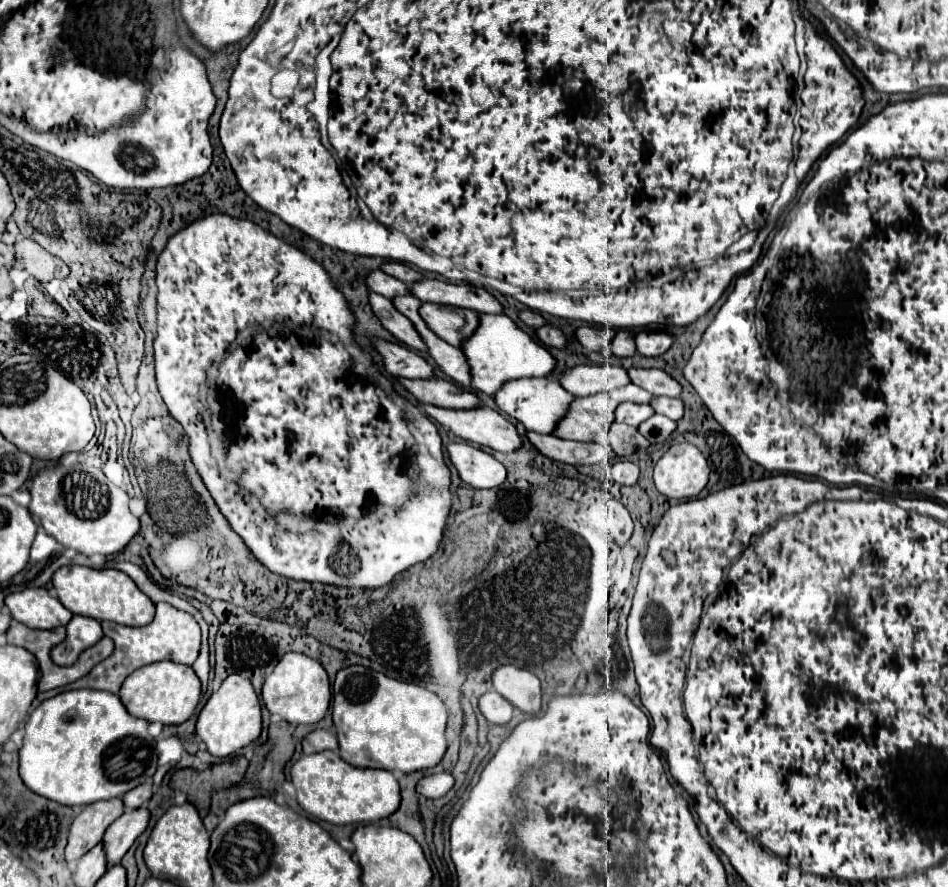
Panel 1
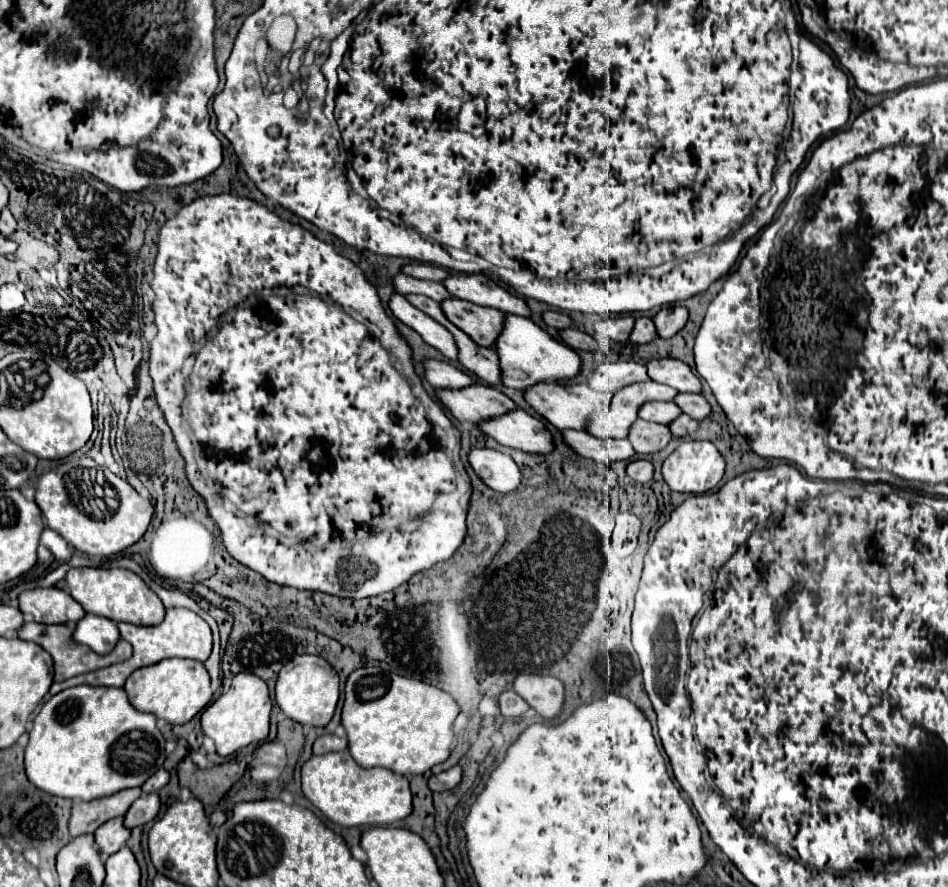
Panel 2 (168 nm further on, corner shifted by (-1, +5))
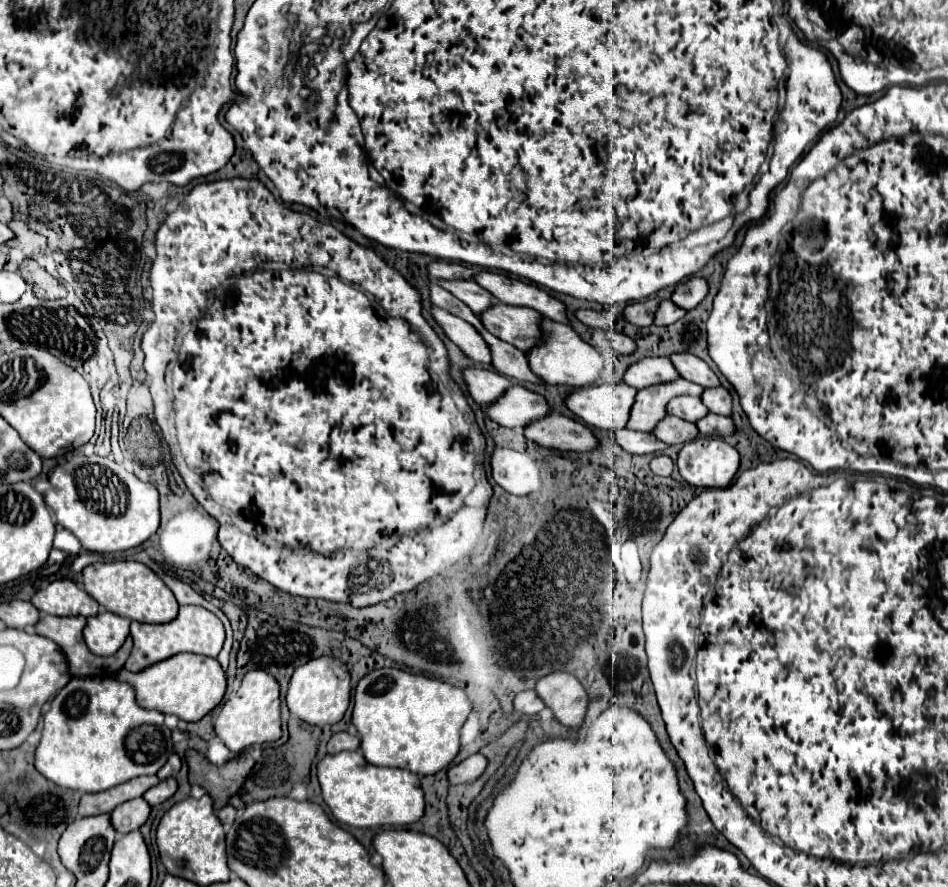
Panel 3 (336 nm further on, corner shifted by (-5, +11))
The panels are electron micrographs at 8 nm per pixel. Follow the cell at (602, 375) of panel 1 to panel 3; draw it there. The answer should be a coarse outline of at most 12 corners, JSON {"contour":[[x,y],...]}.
{"contour":[[644,357],[622,379],[634,389],[674,381],[668,357]]}

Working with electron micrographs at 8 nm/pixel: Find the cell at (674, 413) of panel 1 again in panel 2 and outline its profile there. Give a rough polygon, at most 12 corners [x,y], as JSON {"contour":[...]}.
{"contour":[[678,393],[674,401],[698,421],[712,413],[704,395]]}

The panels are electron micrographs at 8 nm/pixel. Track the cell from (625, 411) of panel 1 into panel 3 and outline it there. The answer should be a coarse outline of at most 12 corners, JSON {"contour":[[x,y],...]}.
{"contour":[[674,397],[668,415],[698,421],[708,413],[700,397]]}

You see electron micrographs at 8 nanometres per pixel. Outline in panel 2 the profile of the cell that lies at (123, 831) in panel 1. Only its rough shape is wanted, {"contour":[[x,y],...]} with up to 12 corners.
{"contour":[[144,793],[126,811],[126,827],[152,821],[160,811],[158,793]]}

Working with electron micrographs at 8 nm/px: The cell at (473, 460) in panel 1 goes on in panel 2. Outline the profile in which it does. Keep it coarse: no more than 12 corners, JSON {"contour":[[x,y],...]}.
{"contour":[[472,449],[470,465],[498,493],[522,485],[510,455]]}

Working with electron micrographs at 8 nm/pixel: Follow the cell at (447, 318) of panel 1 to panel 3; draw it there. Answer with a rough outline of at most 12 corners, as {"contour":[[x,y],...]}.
{"contour":[[494,303],[478,317],[520,351],[540,339],[542,315]]}

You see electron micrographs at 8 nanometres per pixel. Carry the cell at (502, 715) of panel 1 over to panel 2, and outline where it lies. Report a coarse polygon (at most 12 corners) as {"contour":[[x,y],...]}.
{"contour":[[516,691],[498,697],[504,717],[522,717],[530,707]]}

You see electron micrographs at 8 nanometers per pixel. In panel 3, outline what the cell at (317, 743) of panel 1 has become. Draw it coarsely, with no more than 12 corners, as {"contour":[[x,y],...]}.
{"contour":[[334,733],[328,741],[328,753],[360,747],[360,739],[346,733]]}

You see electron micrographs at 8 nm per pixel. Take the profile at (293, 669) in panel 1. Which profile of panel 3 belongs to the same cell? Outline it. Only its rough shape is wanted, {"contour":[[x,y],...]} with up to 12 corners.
{"contour":[[306,661],[286,705],[310,725],[338,723],[350,705],[346,665]]}

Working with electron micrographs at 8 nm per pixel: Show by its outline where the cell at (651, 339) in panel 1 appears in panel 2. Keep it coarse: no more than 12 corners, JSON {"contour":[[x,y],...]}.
{"contour":[[662,307],[654,317],[658,335],[670,339],[686,325],[688,309]]}

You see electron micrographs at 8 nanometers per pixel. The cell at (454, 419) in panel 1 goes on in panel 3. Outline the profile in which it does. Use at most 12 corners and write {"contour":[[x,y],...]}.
{"contour":[[554,411],[528,423],[524,437],[558,451],[590,451],[586,425]]}

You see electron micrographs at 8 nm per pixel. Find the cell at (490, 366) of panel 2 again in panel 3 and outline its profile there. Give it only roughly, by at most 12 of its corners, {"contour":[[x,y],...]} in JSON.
{"contour":[[470,323],[486,341],[492,367],[514,381],[542,383],[524,351]]}

